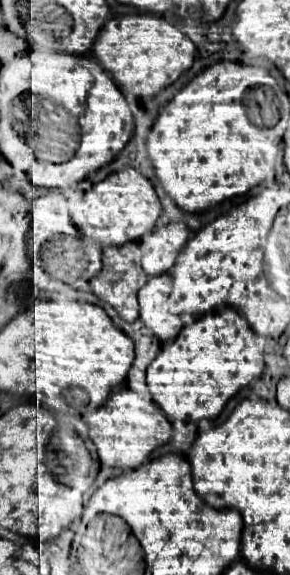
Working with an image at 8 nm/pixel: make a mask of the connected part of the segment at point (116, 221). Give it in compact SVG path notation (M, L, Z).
M125 168L117 174L111 174L109 178L93 186L93 190L83 196L81 204L85 204L85 214L81 212L79 220L75 216L75 226L81 234L105 246L123 246L141 238L143 234L153 230L157 218L161 216L161 202L151 182L133 168Z

